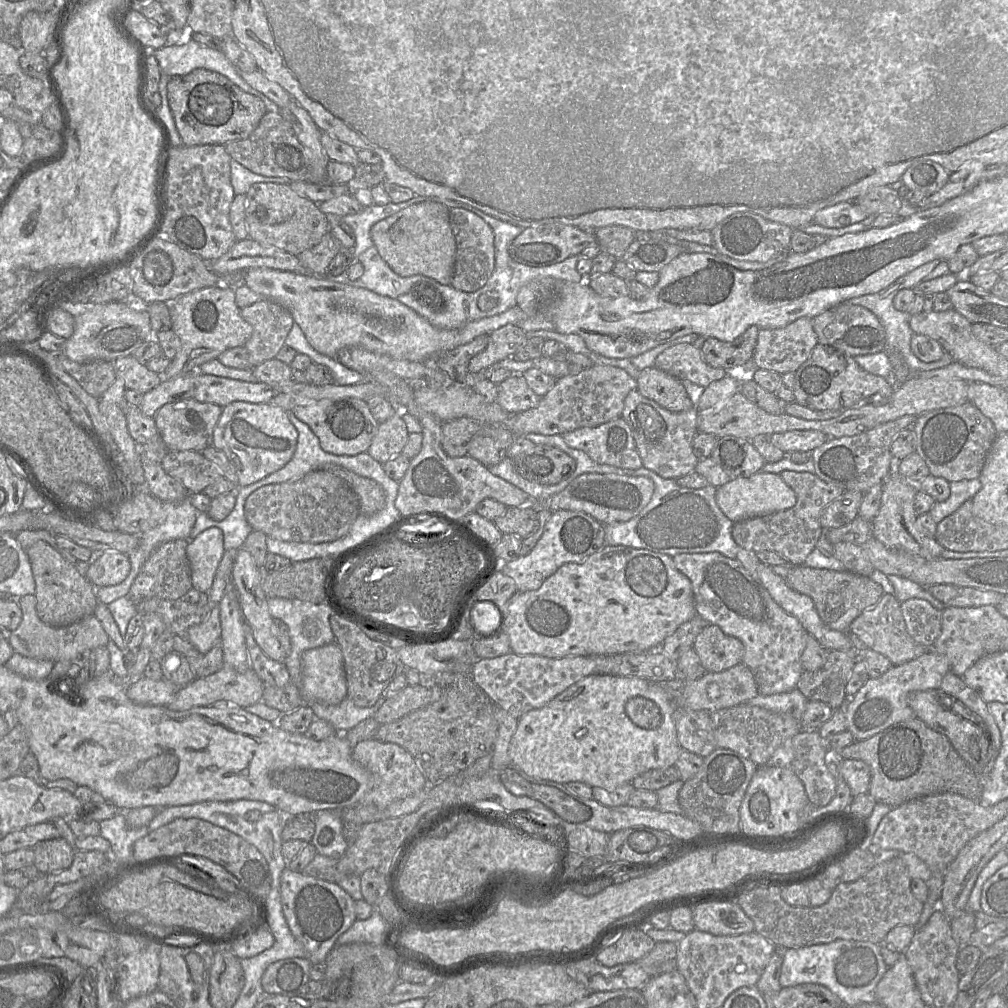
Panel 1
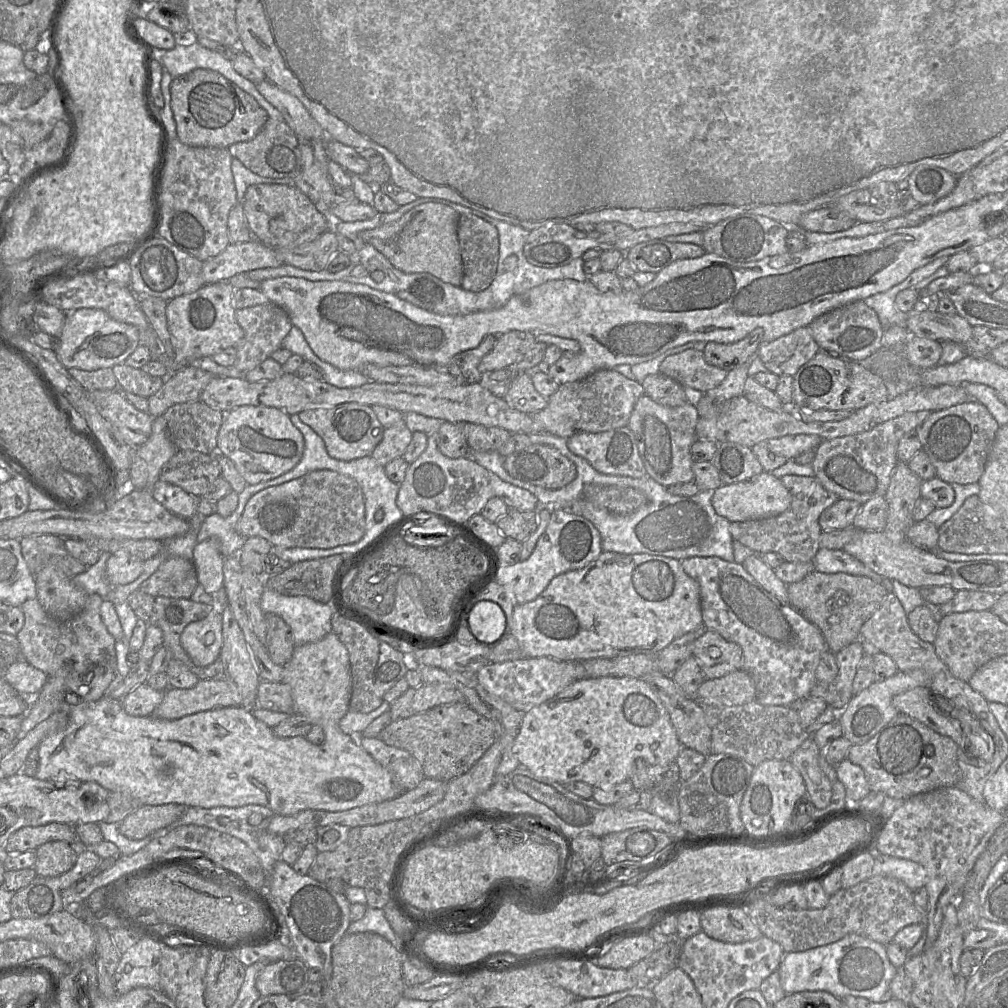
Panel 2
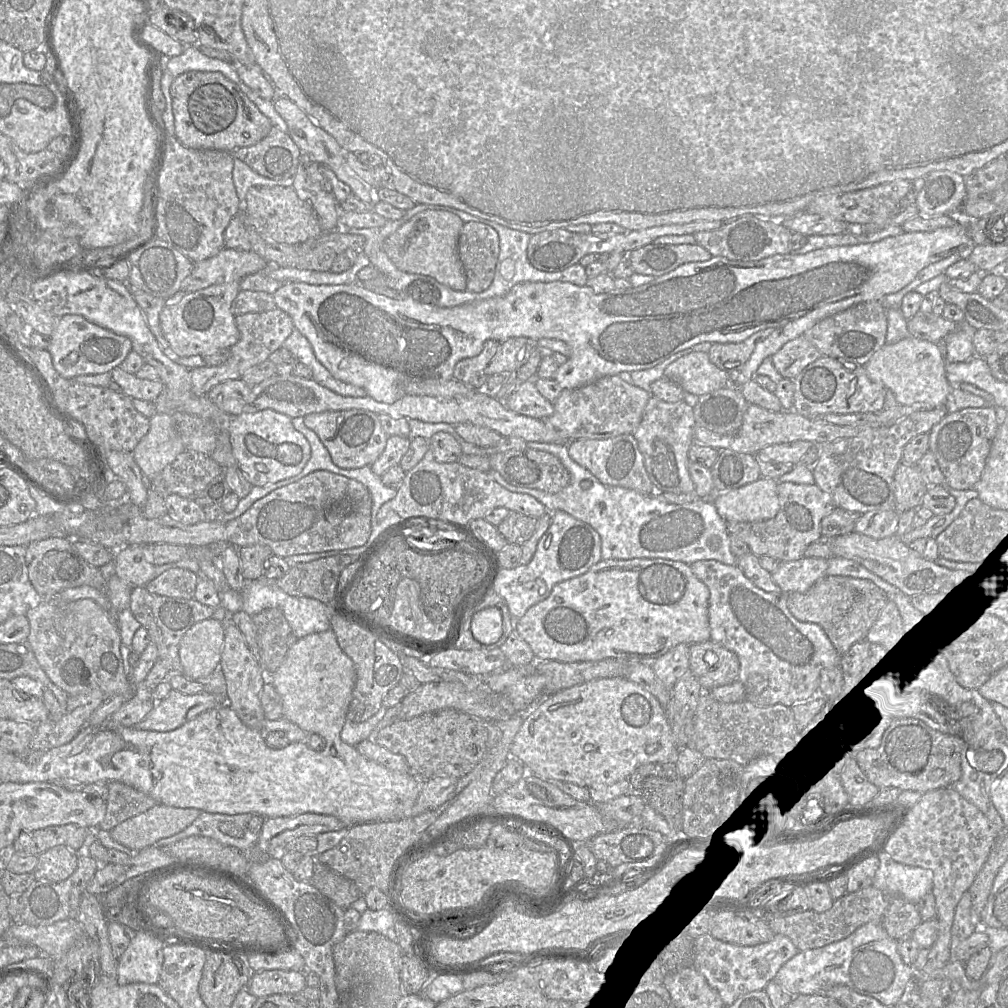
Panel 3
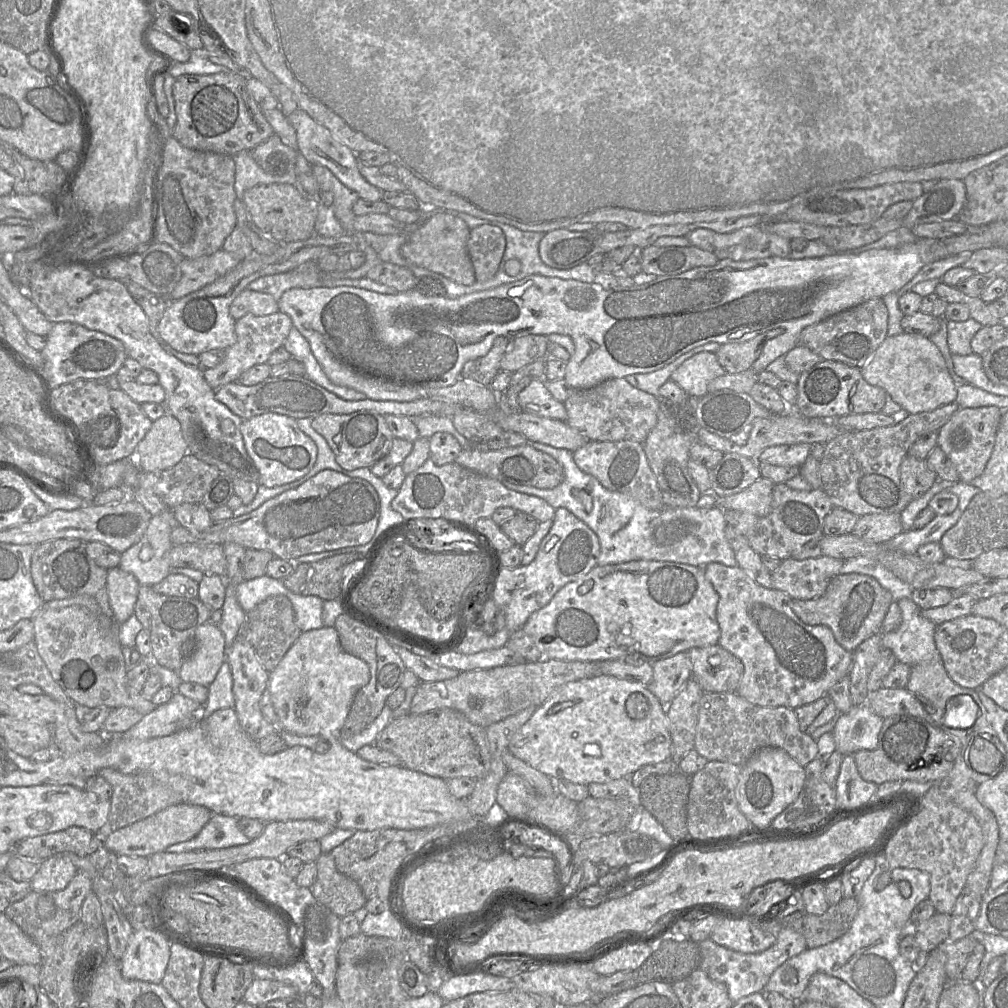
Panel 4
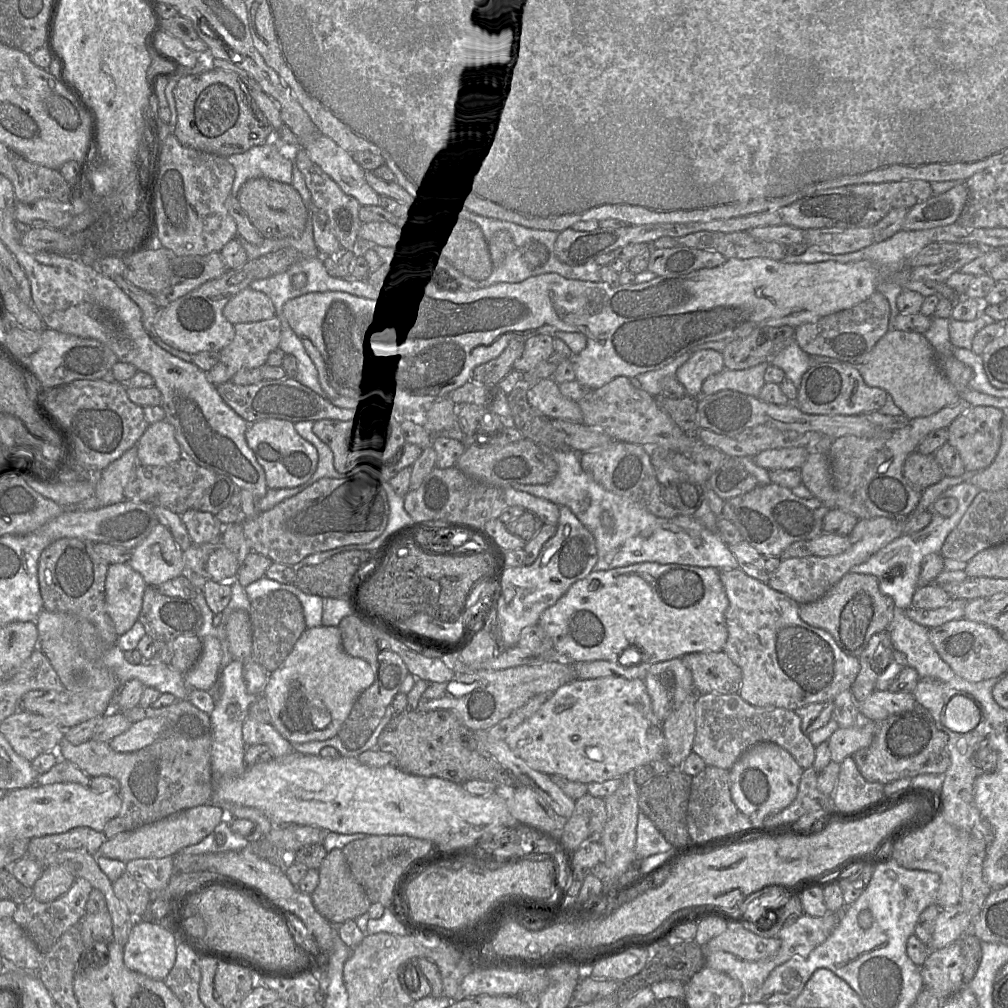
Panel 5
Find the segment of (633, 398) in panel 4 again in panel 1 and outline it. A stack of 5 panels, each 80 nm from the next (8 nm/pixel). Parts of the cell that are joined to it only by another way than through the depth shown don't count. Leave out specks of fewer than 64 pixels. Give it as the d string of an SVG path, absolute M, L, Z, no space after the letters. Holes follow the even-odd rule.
M593 364L575 375L556 379L552 389L541 397L537 407L510 415L504 426L515 436L528 433L563 435L583 427L596 427L621 417L626 396L636 388L636 379L623 369Z

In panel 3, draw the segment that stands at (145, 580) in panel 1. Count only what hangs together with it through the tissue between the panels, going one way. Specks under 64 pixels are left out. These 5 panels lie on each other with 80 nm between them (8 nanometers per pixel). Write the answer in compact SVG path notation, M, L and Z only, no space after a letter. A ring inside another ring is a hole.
M170 568L149 583L145 588L150 592L171 598L193 599L199 575L186 569Z

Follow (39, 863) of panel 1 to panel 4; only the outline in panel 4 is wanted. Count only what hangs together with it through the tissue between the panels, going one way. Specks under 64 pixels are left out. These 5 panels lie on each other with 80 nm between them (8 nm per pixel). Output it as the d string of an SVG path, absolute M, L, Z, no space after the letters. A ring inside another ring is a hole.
M56 854L40 862L37 873L31 879L32 890L35 892L63 890L76 873L76 867L66 855Z

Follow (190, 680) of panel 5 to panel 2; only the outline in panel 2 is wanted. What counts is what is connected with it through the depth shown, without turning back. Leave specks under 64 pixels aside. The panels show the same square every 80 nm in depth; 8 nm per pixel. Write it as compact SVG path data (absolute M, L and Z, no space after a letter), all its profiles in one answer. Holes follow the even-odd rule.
M214 605L206 618L186 626L180 637L180 643L198 666L208 666L220 657L223 643L222 615Z

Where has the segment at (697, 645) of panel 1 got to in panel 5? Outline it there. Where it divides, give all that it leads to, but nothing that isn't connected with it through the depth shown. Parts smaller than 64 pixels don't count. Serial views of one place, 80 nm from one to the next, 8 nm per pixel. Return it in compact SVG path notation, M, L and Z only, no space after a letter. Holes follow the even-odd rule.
M724 651L689 653L682 661L691 672L697 694L739 692L742 671Z

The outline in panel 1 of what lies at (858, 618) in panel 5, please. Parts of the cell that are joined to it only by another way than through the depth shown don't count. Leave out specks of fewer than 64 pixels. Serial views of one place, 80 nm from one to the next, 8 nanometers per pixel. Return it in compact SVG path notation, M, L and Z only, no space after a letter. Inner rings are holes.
M791 566L785 580L792 590L812 599L819 617L829 628L845 633L849 633L853 620L875 606L884 594L881 585L870 577L848 571Z

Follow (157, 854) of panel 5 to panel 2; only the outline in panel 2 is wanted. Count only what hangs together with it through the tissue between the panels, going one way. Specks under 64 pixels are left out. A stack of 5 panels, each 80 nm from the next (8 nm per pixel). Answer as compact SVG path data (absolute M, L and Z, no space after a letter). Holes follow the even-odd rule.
M180 804L143 805L119 823L119 831L129 839L143 839L174 823L187 808Z

